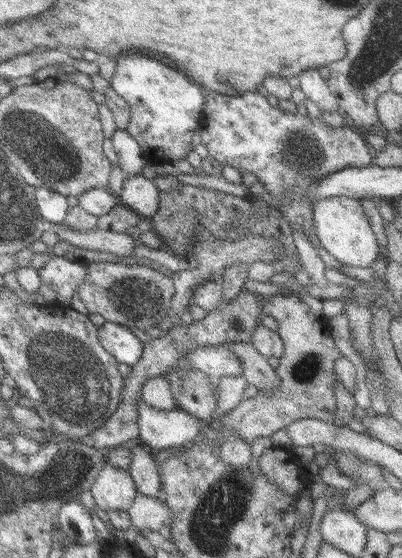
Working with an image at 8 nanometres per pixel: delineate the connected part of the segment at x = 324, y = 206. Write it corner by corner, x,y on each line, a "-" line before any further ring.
347,196
321,198
313,203
313,220
320,245
340,263
369,268
380,256
382,249
359,200

